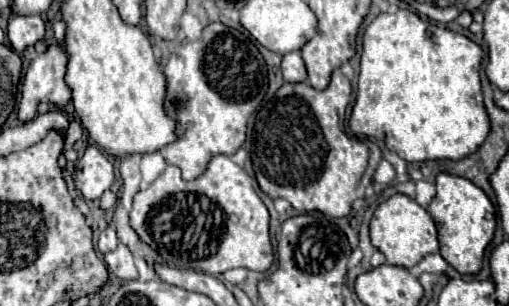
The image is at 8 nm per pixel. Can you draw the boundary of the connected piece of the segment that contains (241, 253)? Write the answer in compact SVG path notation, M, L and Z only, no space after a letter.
M226 155L212 157L206 171L194 181L184 181L180 177L180 169L168 165L166 171L148 189L142 189L134 195L130 227L168 265L174 265L178 269L198 269L208 275L218 275L234 267L268 271L274 261L268 237L268 209L256 195L250 175L242 167L232 163L232 159L228 159Z

